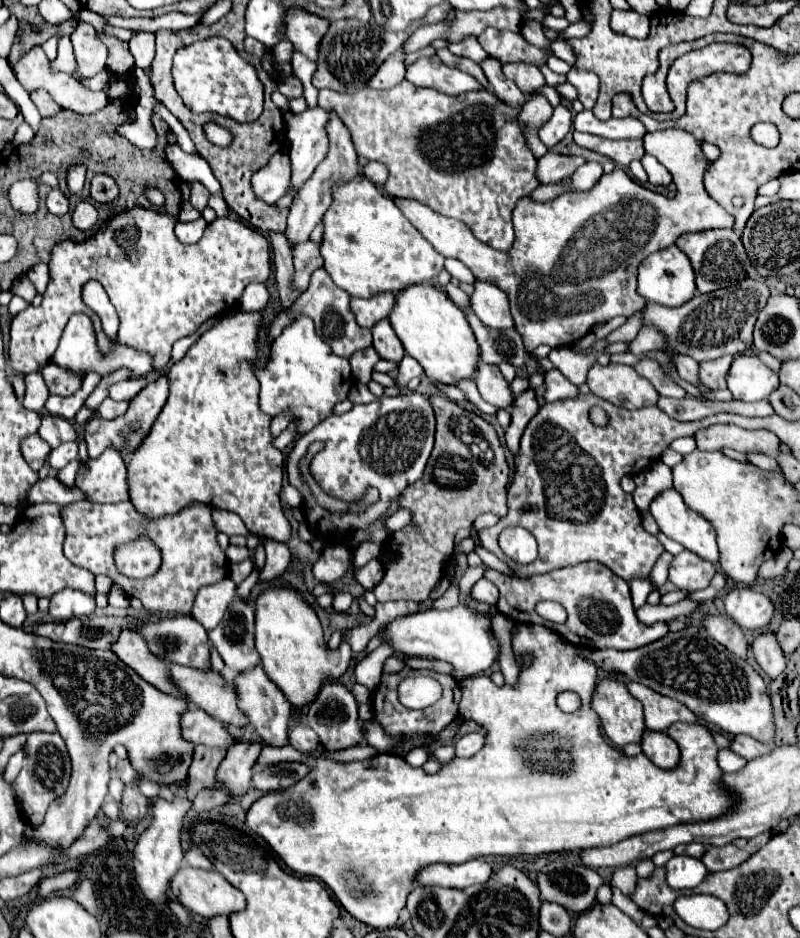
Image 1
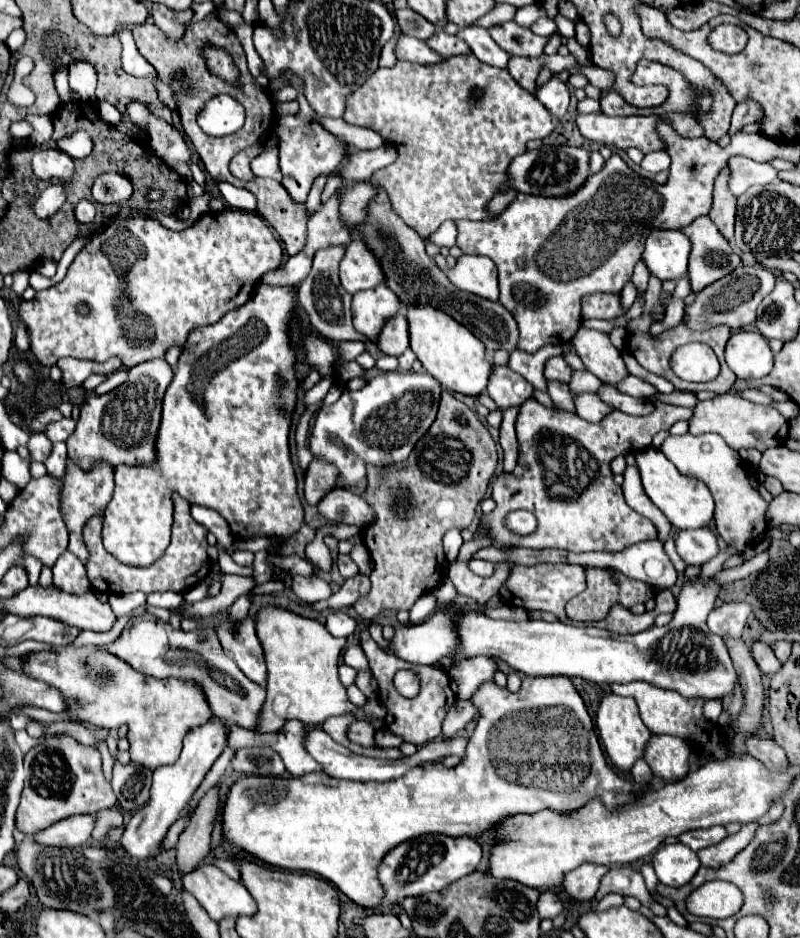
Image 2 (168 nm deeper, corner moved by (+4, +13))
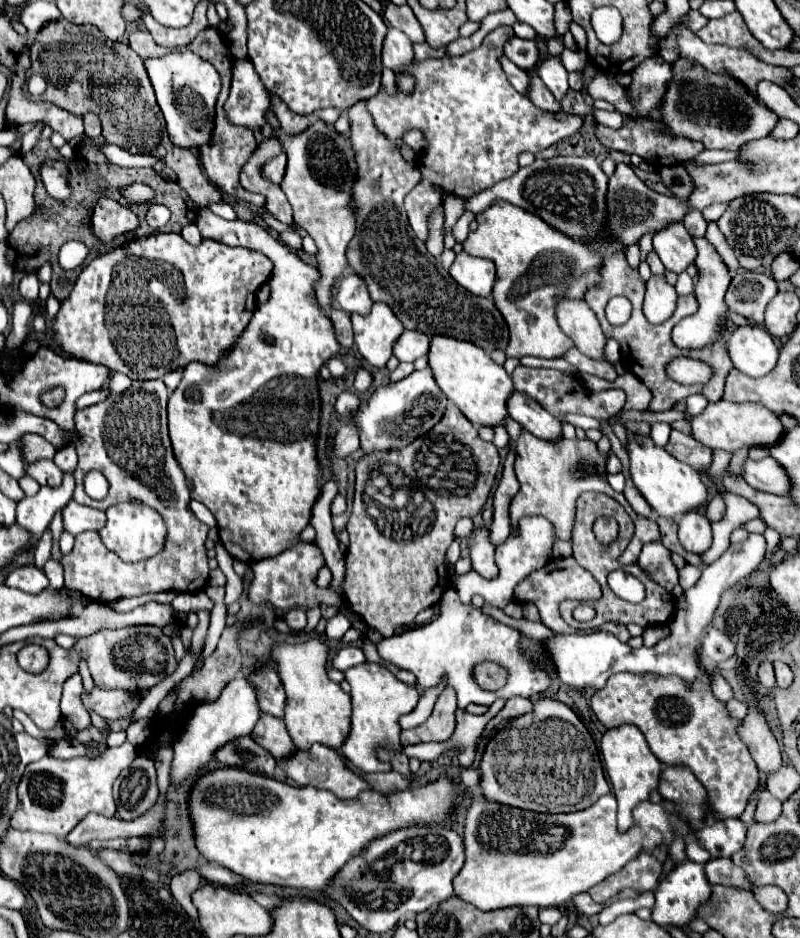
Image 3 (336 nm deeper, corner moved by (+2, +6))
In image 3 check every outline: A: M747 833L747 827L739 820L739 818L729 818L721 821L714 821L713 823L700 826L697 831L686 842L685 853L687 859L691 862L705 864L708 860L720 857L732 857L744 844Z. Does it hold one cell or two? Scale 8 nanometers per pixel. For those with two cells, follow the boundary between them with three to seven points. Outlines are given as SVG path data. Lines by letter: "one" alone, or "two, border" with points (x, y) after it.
A: two, border (693, 836), (703, 847), (712, 858)

